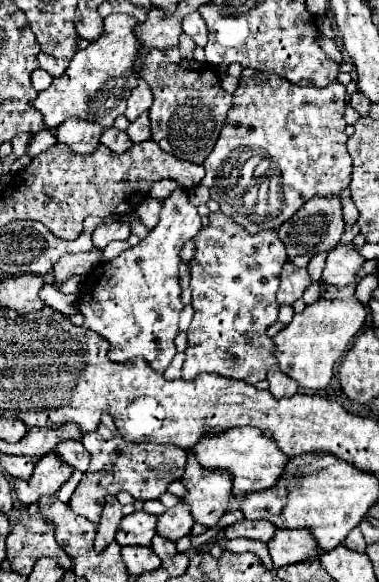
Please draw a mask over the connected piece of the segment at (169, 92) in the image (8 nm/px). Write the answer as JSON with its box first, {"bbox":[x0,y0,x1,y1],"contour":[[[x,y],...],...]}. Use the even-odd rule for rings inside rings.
{"bbox":[139,49,233,165],"contour":[[[153,49],[143,59],[139,77],[149,83],[155,97],[149,109],[153,133],[151,139],[155,139],[163,151],[201,165],[213,151],[221,127],[227,121],[227,111],[233,105],[231,95],[221,87],[215,69],[195,59],[181,59],[179,63],[171,63],[165,53]]]}

